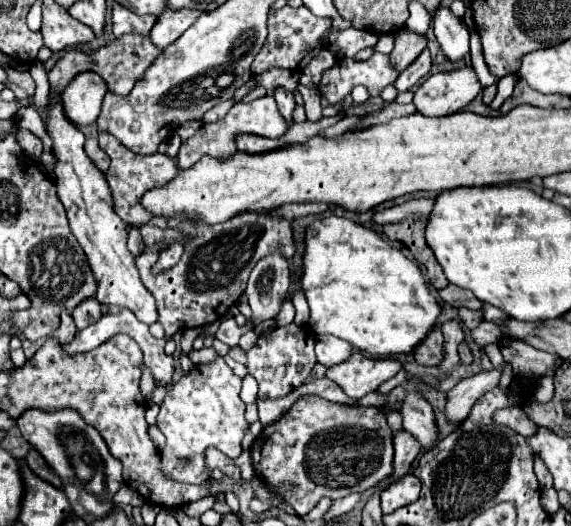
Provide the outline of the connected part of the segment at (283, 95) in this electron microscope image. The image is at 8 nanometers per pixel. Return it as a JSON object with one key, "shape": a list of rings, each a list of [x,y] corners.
{"shape":[[[275,88],[275,100],[277,100],[277,106],[279,106],[281,116],[285,116],[285,120],[289,124],[293,124],[293,120],[291,120],[291,114],[293,114],[293,108],[295,108],[293,92],[289,92],[285,88]]]}

